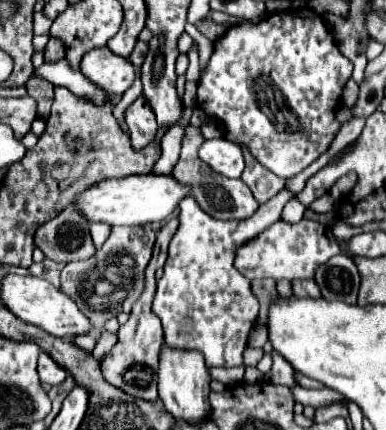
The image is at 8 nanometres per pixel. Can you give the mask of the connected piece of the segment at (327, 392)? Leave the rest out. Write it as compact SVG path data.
M295 385L295 387L291 387L291 391L293 391L293 395L295 395L295 401L299 401L299 403L303 403L303 405L311 405L311 407L321 407L321 405L325 405L325 403L341 401L341 399L347 403L345 397L337 395L335 391L331 391L331 389L327 389L327 387L323 387L323 389L303 389L303 387Z

